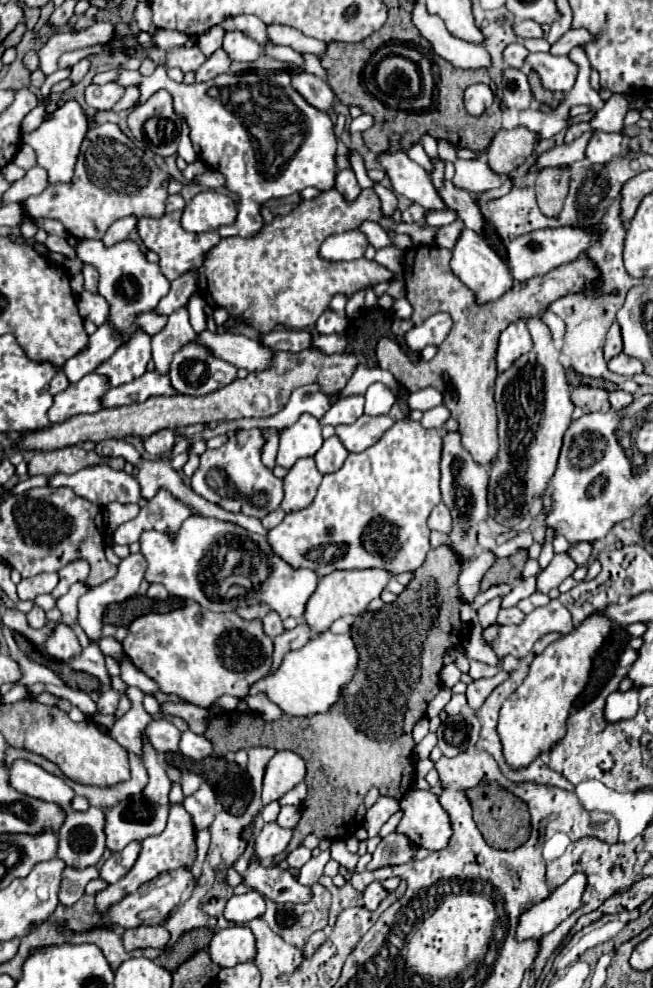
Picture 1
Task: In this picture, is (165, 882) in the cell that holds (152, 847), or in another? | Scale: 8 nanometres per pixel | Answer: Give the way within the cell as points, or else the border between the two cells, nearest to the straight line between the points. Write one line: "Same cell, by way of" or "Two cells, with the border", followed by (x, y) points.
Two cells, with the border (116, 905), (122, 901), (123, 896), (135, 893), (144, 883), (148, 883), (148, 881), (157, 877), (160, 873), (173, 871), (185, 866), (193, 867)

